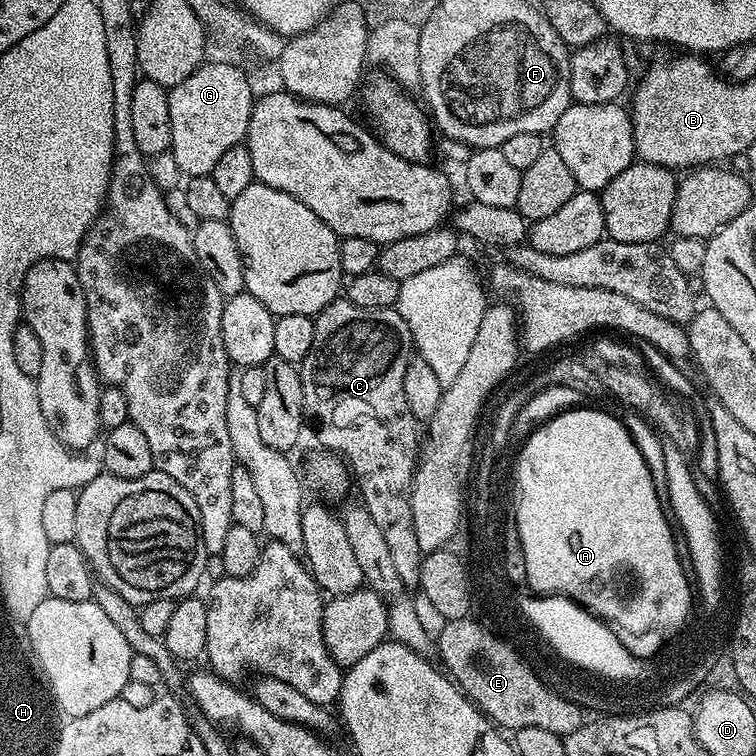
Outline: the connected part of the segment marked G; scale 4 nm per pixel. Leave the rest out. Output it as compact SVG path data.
M205 62L190 74L190 78L182 78L168 93L170 102L170 126L172 127L172 146L170 156L176 159L176 164L185 172L185 177L207 176L214 170L214 162L230 150L230 146L245 143L250 118L252 117L252 84L248 76L240 68L232 64L211 64Z

